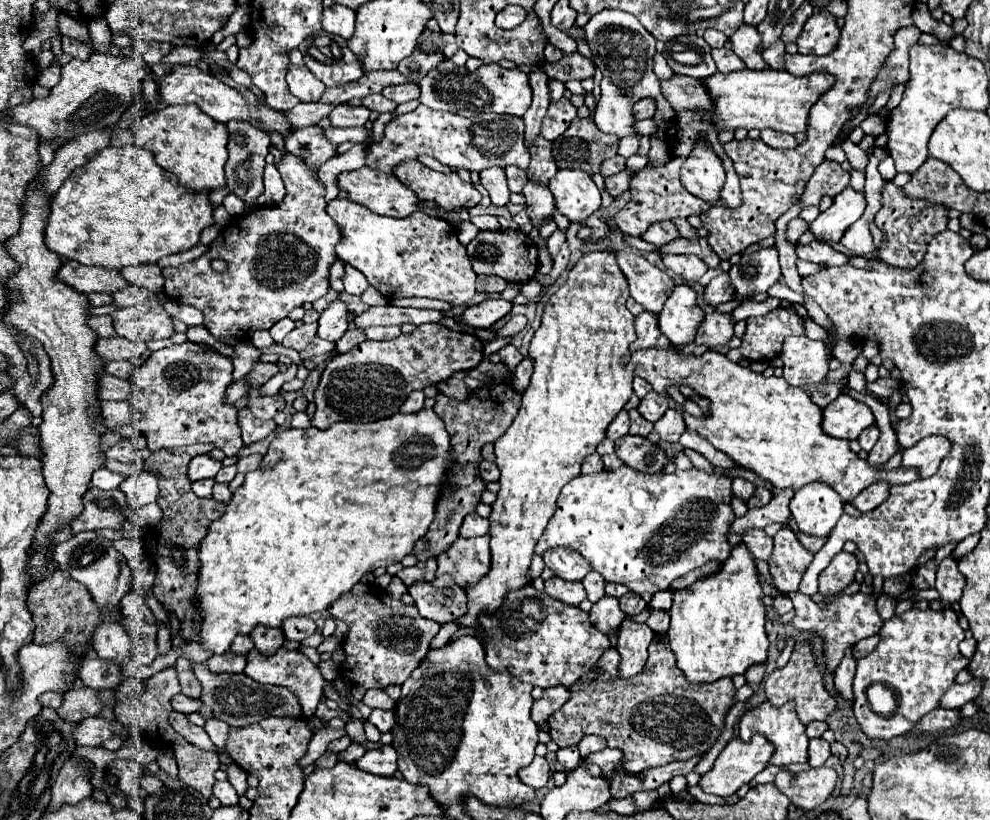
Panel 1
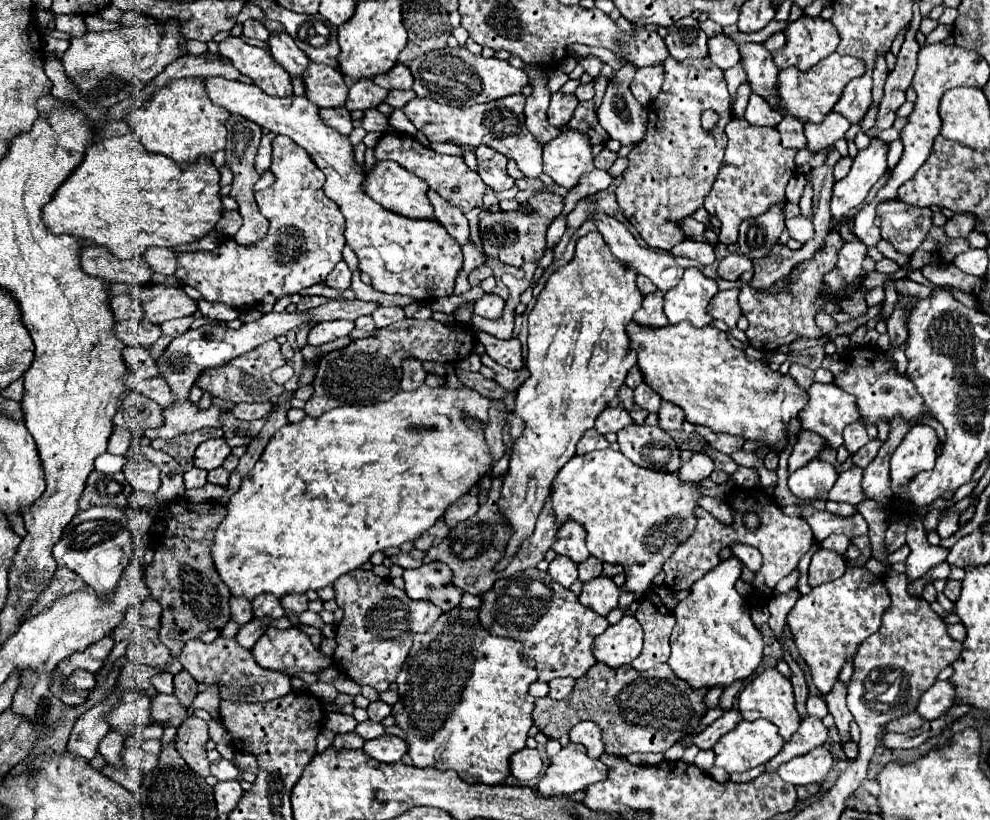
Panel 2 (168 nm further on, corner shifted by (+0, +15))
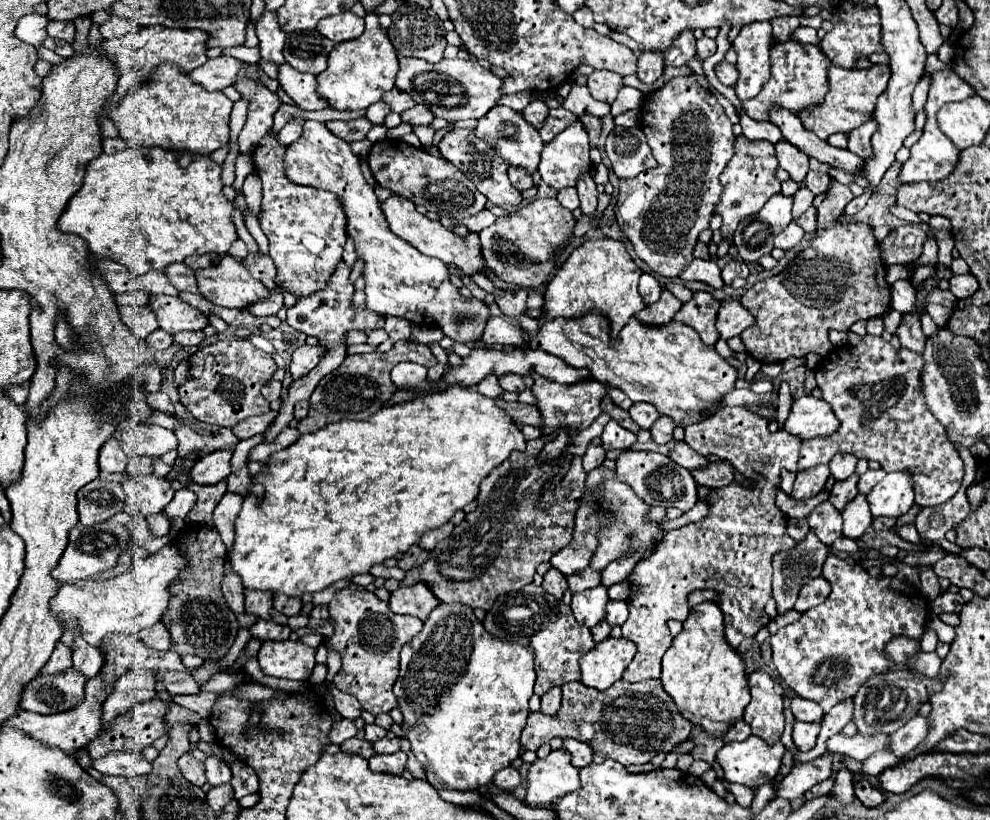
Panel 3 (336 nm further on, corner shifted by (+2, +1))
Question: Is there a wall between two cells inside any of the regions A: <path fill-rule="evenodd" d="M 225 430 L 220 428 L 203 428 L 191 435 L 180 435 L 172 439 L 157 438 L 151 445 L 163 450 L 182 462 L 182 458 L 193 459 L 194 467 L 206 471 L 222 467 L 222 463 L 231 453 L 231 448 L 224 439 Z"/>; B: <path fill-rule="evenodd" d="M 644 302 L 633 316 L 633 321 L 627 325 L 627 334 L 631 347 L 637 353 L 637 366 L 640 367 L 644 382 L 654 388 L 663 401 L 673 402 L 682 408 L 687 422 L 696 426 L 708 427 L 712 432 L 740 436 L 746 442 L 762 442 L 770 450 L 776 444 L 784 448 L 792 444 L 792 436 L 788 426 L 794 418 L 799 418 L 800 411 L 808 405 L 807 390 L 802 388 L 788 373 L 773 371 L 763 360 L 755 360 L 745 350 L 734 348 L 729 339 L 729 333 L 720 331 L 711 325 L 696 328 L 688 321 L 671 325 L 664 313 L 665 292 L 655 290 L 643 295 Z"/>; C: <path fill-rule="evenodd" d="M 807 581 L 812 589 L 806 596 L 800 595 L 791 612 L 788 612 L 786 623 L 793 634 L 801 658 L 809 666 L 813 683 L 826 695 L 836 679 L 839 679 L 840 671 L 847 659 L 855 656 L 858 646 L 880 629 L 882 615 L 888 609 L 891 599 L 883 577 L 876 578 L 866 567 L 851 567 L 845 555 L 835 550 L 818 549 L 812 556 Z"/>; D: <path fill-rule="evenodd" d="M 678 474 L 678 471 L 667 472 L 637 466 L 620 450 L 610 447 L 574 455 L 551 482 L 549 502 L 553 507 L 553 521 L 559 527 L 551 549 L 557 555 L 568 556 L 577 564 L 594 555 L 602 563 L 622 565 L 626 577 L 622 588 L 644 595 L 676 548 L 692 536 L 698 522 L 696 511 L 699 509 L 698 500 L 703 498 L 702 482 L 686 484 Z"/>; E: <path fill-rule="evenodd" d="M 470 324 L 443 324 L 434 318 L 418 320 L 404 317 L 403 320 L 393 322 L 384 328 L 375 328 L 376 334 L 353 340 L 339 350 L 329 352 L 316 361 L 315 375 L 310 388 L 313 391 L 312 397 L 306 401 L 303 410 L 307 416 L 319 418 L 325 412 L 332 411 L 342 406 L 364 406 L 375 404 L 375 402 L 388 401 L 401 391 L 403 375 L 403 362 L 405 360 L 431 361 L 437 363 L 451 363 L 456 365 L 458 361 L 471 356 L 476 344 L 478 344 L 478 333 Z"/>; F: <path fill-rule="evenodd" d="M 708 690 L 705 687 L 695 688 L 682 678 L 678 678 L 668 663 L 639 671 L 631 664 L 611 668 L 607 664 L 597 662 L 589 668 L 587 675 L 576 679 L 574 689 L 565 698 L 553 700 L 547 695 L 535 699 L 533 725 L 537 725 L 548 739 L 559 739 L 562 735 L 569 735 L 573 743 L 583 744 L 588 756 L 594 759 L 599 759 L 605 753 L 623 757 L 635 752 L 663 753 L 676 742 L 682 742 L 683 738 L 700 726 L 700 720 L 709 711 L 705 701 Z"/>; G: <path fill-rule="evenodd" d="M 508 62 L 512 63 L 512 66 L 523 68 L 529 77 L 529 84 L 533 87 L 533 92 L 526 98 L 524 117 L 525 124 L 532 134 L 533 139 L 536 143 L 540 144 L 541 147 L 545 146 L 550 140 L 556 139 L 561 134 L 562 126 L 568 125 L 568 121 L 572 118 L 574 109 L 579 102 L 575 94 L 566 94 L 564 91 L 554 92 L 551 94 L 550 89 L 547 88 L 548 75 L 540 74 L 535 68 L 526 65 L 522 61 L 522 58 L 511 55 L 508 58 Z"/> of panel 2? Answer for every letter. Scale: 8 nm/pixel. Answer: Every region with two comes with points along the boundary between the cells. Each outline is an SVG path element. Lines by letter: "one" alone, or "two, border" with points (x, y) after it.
A: two, border (223, 438), (205, 439), (195, 448), (193, 458)
B: two, border (632, 321), (650, 328), (662, 327), (668, 324)
C: two, border (848, 563), (840, 577), (820, 583), (812, 588)
D: two, border (559, 527), (569, 521), (576, 522), (581, 526), (585, 533), (584, 538), (590, 555)
E: one
F: two, border (569, 734), (578, 722), (590, 720), (599, 728), (605, 752)
G: two, border (551, 94), (546, 116), (547, 120), (558, 129)

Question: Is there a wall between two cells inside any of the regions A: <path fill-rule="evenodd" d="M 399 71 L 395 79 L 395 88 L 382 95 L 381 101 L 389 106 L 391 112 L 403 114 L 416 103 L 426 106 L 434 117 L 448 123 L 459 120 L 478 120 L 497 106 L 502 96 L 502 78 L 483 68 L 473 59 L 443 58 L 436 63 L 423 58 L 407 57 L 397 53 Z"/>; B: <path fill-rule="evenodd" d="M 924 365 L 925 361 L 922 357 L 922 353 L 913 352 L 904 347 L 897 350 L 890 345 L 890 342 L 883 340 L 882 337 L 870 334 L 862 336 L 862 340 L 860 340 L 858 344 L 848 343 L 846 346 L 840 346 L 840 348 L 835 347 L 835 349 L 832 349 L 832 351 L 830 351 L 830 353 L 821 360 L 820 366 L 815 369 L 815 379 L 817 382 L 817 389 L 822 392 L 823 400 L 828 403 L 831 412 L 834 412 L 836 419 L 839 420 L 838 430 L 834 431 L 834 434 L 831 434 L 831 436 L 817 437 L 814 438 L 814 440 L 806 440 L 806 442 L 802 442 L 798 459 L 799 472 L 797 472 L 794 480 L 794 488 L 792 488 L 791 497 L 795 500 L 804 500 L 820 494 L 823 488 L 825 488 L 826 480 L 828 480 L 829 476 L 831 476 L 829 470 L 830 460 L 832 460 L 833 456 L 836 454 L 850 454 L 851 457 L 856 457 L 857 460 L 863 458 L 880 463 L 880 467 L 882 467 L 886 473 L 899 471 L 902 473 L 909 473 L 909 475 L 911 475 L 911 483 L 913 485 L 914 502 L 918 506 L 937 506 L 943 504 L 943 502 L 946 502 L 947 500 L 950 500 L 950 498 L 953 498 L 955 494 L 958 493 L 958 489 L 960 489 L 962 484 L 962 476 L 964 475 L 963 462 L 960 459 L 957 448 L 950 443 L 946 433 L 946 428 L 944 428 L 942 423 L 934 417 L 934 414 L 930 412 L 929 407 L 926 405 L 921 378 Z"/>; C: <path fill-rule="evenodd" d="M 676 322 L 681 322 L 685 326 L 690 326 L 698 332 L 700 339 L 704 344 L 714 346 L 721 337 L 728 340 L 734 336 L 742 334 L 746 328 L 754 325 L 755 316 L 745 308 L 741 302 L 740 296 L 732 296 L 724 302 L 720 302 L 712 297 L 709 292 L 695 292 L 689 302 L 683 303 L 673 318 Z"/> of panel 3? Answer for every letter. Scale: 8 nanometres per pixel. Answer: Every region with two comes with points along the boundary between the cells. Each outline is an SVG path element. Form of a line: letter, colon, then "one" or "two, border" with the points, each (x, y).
A: two, border (395, 87), (405, 91), (416, 102)
B: two, border (828, 465), (818, 464), (799, 470)
C: two, border (721, 302), (714, 324), (721, 336)

